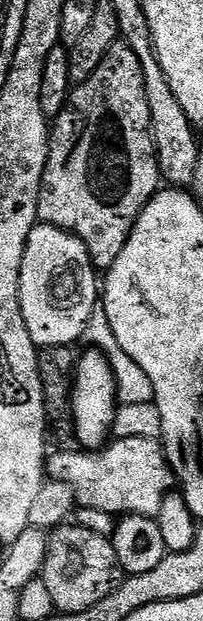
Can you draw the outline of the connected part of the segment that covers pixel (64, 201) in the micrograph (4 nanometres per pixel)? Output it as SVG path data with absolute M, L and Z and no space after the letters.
M118 43L107 51L107 59L99 63L91 79L72 86L69 102L52 122L49 134L47 167L39 191L37 220L74 233L87 247L91 263L98 271L108 271L119 259L127 239L147 203L162 188L163 178L157 162L157 148L153 142L151 107L147 107L147 87L139 55L131 47Z

